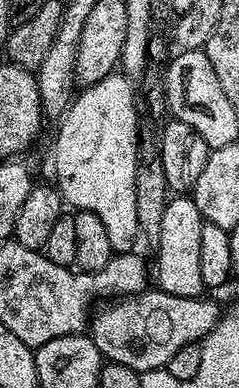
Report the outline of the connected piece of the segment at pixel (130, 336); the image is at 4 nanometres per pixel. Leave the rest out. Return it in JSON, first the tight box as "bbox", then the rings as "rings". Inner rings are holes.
{"bbox":[89,288,220,372],"rings":[[[148,288],[141,294],[129,294],[100,305],[90,319],[89,337],[95,341],[106,361],[125,364],[127,368],[140,372],[161,370],[181,348],[205,337],[219,323],[220,317],[218,304],[210,302],[207,296],[186,298]]]}

